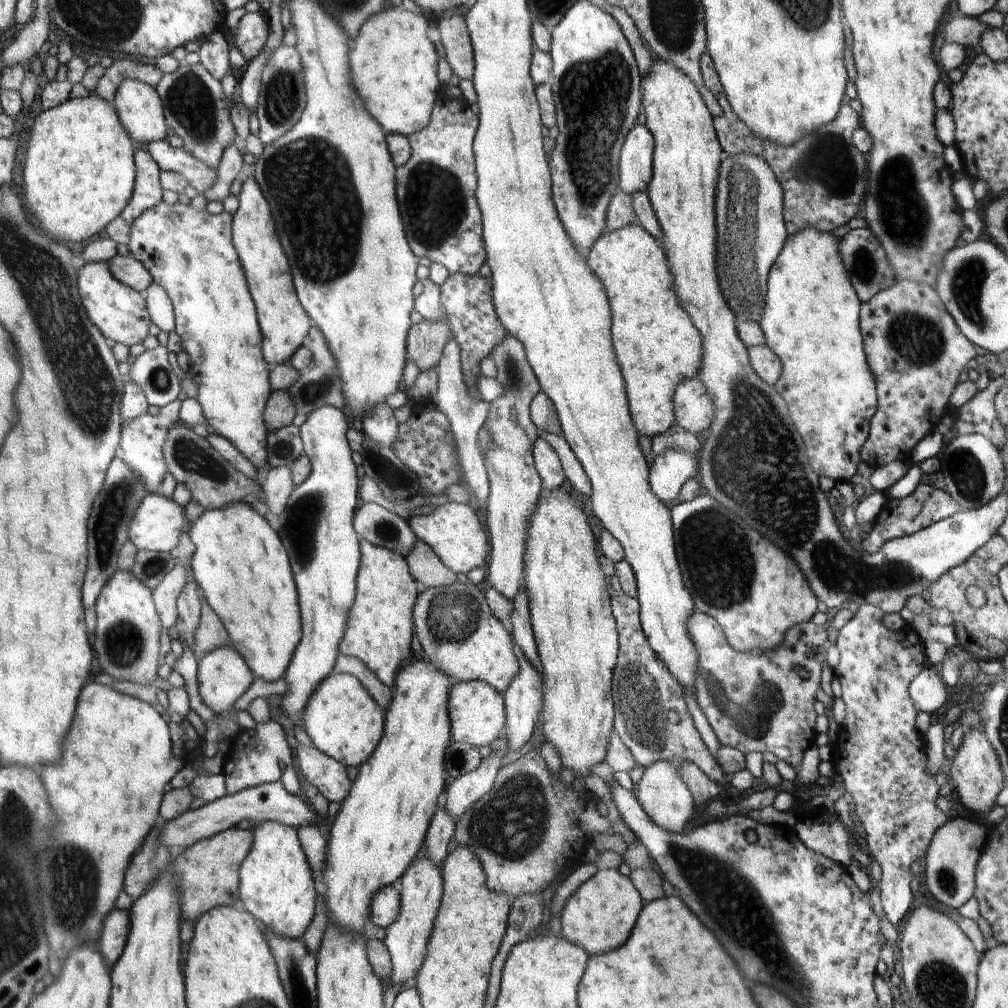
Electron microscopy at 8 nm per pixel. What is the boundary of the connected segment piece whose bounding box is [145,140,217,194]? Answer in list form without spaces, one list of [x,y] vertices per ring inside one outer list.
[[[167,140],[148,143],[145,148],[162,170],[182,173],[198,194],[202,194],[216,180],[216,169],[209,169],[184,149],[174,148]]]

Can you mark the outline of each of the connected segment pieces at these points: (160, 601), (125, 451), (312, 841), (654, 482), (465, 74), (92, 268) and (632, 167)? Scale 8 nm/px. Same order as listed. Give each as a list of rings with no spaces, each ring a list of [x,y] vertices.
[[[175,565],[166,576],[152,589],[152,602],[157,610],[162,628],[168,629],[177,624],[177,598],[185,590],[191,577],[190,566]]]
[[[148,411],[136,418],[127,420],[122,431],[119,457],[133,468],[133,471],[138,474],[139,479],[142,479],[151,494],[158,493],[156,492],[156,486],[160,484],[160,481],[163,481],[168,468],[165,461],[165,453],[163,452],[168,431],[169,428],[164,425],[164,422]]]
[[[317,822],[297,828],[297,835],[304,846],[305,855],[316,874],[321,875],[327,865],[328,843],[318,829]]]
[[[668,449],[651,459],[650,484],[653,491],[662,501],[674,504],[681,487],[699,474],[698,460],[693,454],[680,449]]]
[[[454,14],[449,18],[442,18],[437,27],[441,34],[441,43],[445,48],[445,58],[452,72],[460,78],[471,80],[476,70],[476,57],[465,17]]]
[[[109,262],[81,263],[78,272],[82,302],[89,319],[101,329],[106,340],[114,340],[115,343],[120,342],[130,348],[133,344],[140,344],[148,336],[152,322],[148,318],[144,294],[118,282],[108,264]]]
[[[637,124],[630,140],[626,140],[626,152],[622,152],[622,188],[634,196],[647,190],[652,182],[652,156],[656,152],[656,140],[648,126]]]

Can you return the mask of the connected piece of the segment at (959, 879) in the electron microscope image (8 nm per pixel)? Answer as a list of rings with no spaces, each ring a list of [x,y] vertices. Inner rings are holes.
[[[955,816],[938,828],[926,852],[926,886],[931,895],[952,908],[959,908],[972,898],[975,891],[975,872],[980,855],[985,849],[987,824]]]

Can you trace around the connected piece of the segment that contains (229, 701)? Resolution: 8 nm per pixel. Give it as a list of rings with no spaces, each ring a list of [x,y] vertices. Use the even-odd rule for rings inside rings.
[[[232,646],[218,647],[197,661],[198,688],[202,700],[217,714],[232,710],[234,702],[250,688],[255,677],[244,657]]]

